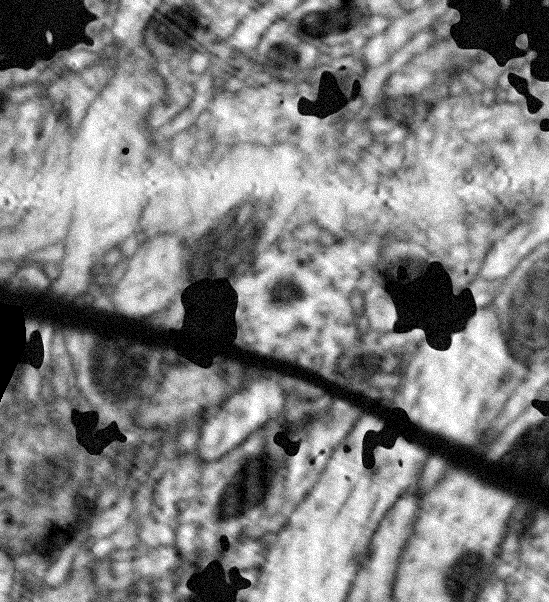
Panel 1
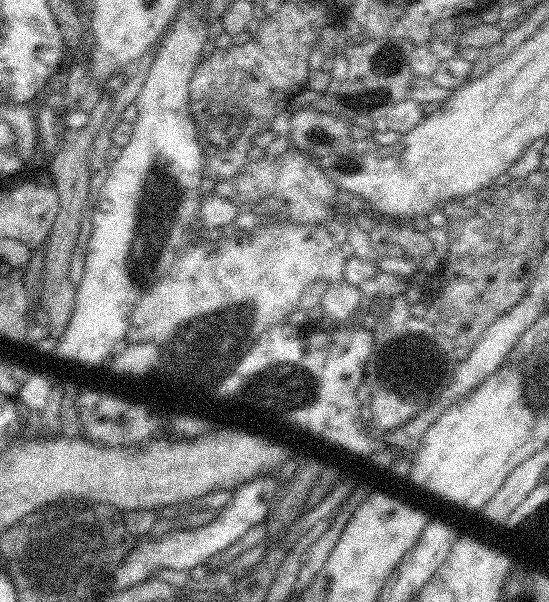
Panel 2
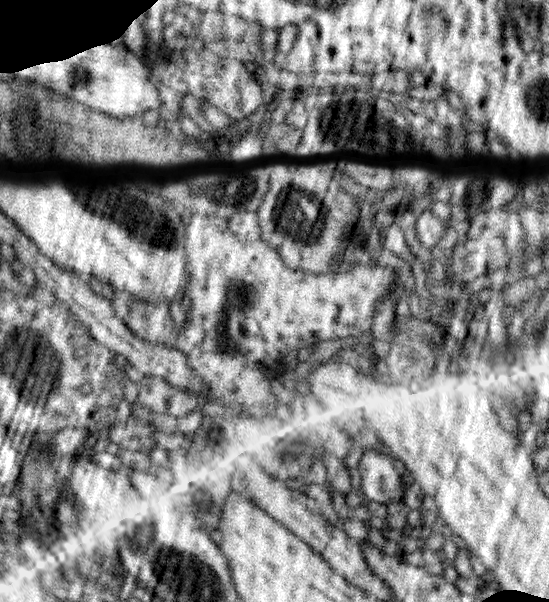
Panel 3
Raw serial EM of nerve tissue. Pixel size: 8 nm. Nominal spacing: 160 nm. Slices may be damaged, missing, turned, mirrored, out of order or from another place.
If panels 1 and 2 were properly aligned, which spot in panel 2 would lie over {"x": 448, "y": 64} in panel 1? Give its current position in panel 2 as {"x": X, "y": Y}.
{"x": 473, "y": 141}

